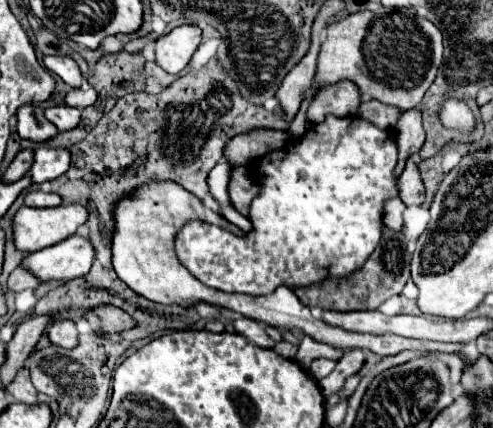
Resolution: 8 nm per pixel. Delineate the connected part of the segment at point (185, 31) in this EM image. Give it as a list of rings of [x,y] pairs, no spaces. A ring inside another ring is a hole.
[[[183,24],[157,40],[155,62],[169,74],[179,74],[189,64],[193,52],[201,44],[201,28]]]

